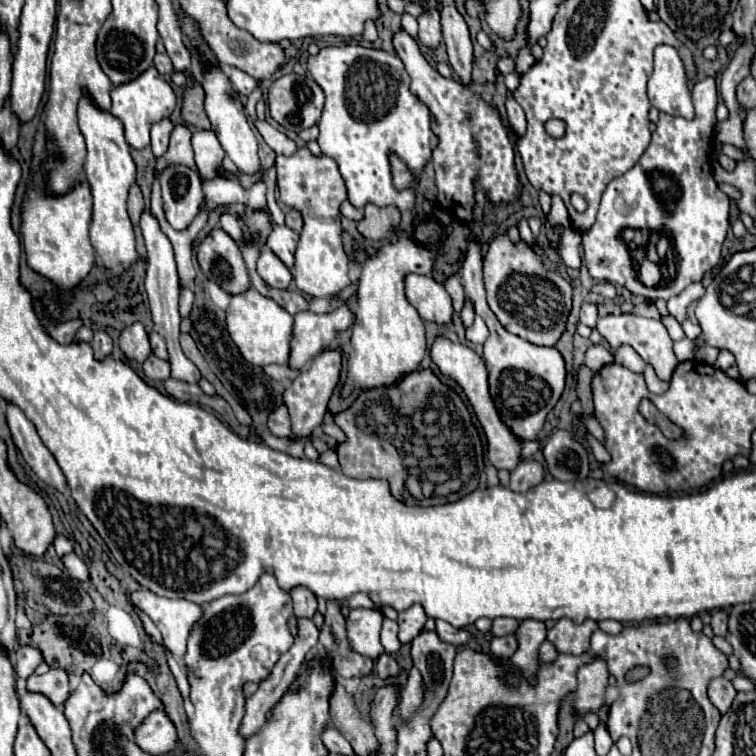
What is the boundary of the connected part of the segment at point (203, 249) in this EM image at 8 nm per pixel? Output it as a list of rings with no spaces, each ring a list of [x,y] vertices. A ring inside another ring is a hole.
[[[213,229],[211,235],[205,237],[199,245],[197,259],[205,277],[229,295],[241,295],[251,289],[241,251],[223,229]]]

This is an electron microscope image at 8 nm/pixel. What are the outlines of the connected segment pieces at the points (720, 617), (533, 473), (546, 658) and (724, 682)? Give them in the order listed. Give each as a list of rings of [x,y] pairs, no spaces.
[[[723,609],[713,611],[711,615],[711,627],[715,635],[725,635],[727,633],[727,613]]]
[[[521,461],[513,471],[511,471],[511,485],[509,489],[513,491],[529,491],[531,487],[537,487],[545,479],[545,469],[537,461]]]
[[[548,640],[543,641],[543,645],[539,648],[539,659],[543,663],[552,663],[557,658],[557,650]]]
[[[717,677],[717,679],[713,679],[713,681],[709,683],[707,695],[709,695],[709,701],[711,701],[721,713],[725,713],[725,711],[731,707],[737,691],[735,691],[735,687],[731,685],[729,679]]]

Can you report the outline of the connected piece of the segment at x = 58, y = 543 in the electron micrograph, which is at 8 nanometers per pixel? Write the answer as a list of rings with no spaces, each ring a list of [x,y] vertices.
[[[59,535],[57,539],[55,539],[55,549],[57,549],[57,555],[59,555],[59,559],[61,557],[65,557],[67,553],[73,553],[73,543],[67,539],[67,537],[63,537],[63,535]]]

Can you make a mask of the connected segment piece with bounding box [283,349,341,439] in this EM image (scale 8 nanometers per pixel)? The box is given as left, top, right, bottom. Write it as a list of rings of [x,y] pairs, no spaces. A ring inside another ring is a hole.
[[[327,349],[323,353],[319,353],[313,361],[313,365],[309,367],[309,371],[301,373],[295,381],[291,381],[291,385],[285,389],[283,401],[289,409],[291,415],[291,423],[293,423],[293,431],[291,431],[291,439],[307,439],[317,425],[321,425],[323,415],[327,411],[327,403],[329,397],[339,381],[339,373],[341,373],[341,355],[337,349]]]

